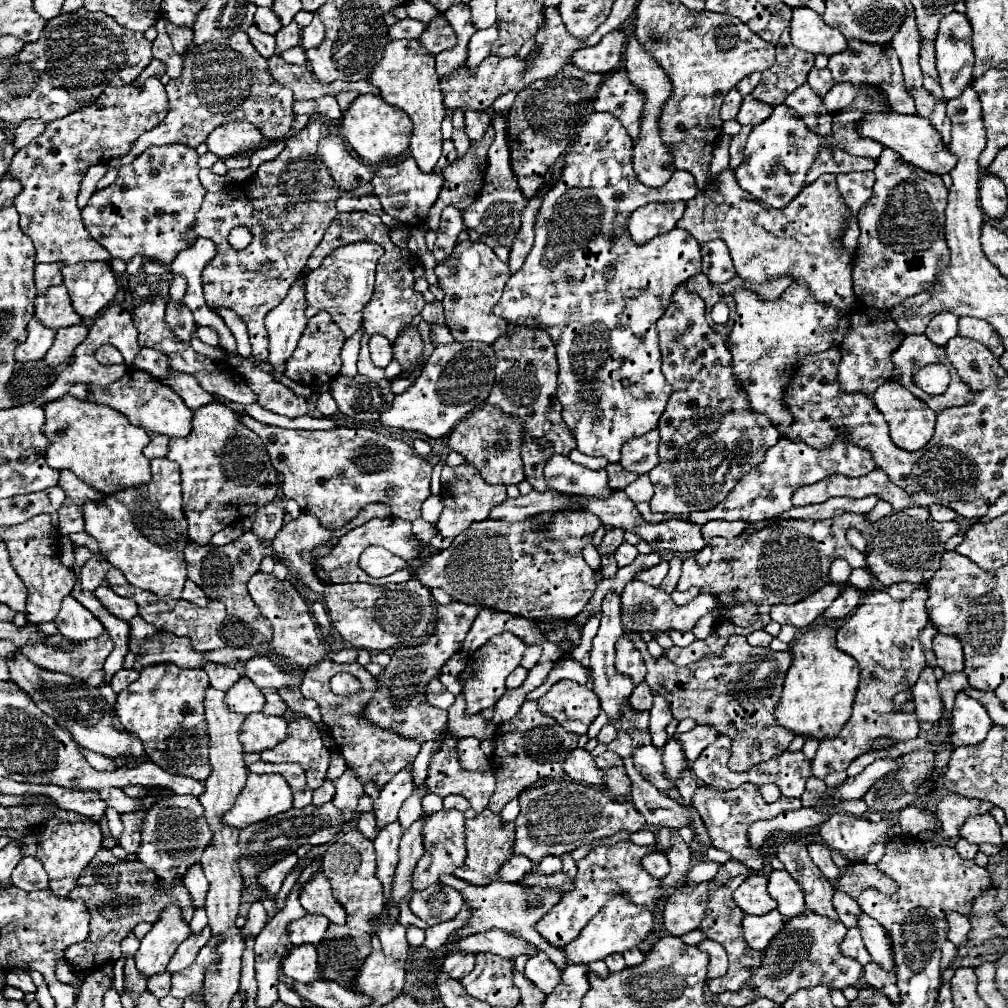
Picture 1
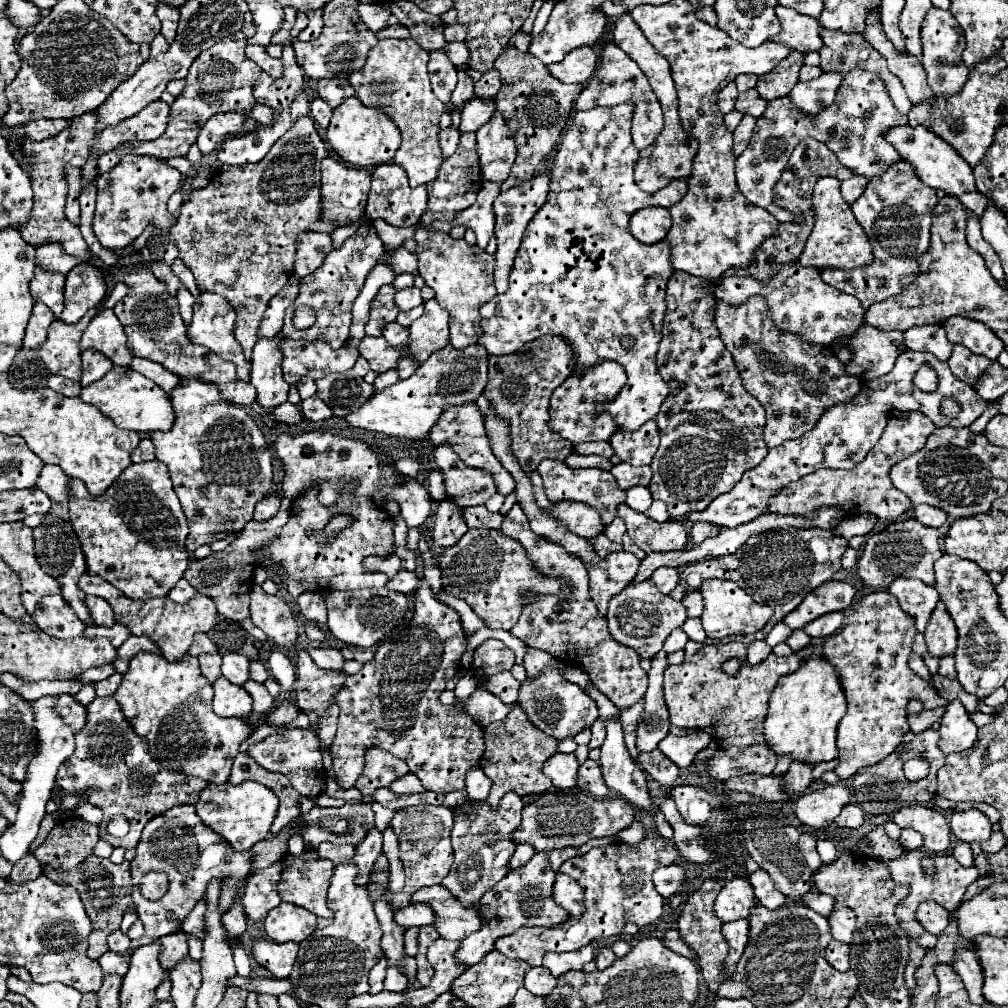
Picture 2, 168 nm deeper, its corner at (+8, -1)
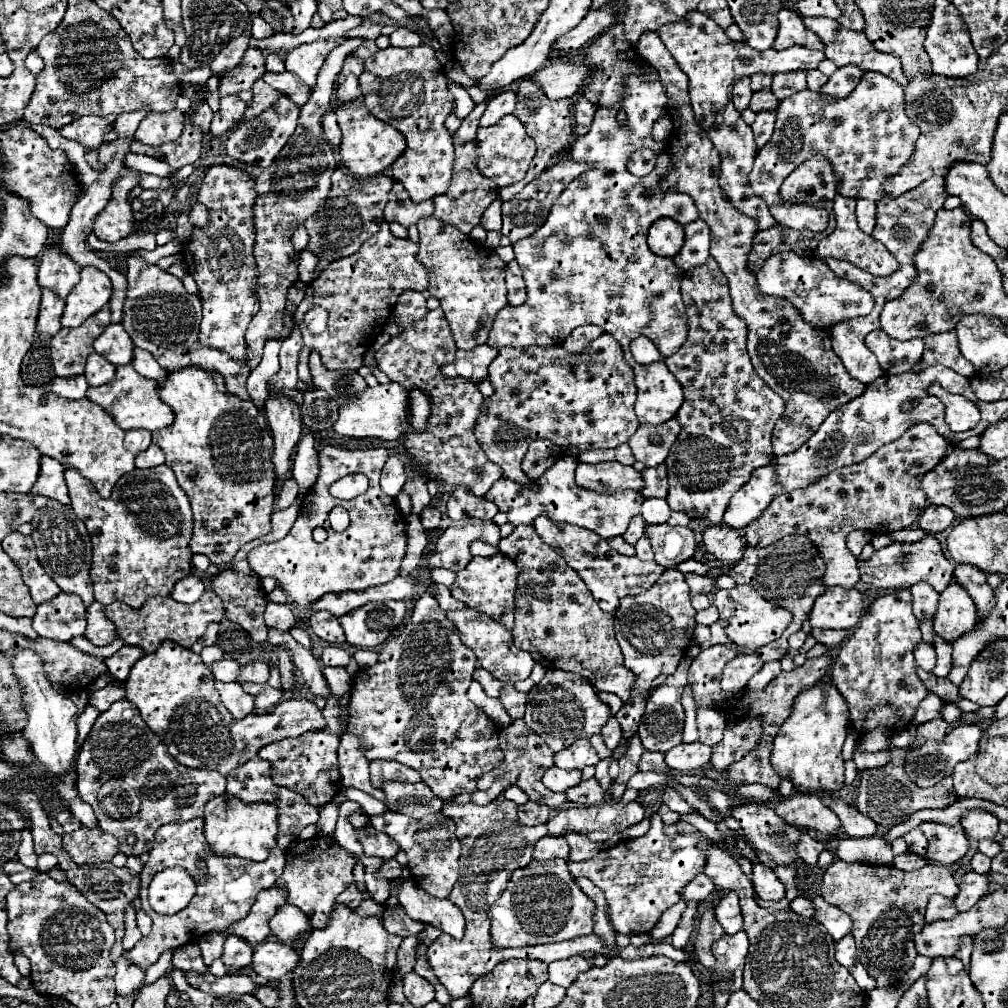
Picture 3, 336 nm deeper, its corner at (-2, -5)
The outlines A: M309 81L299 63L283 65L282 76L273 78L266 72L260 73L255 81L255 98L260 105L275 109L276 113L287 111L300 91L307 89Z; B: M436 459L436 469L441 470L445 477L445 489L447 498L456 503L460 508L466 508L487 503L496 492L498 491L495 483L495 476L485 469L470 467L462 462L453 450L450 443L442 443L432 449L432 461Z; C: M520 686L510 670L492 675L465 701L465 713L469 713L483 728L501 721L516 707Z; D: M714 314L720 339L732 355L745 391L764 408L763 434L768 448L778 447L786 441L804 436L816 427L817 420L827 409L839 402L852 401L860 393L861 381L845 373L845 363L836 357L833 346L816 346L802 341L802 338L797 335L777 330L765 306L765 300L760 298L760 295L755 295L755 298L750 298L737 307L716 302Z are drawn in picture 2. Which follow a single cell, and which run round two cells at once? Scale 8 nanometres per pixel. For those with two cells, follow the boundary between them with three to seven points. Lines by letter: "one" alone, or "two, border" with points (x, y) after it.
A: one
B: one
C: two, border (481, 687), (493, 692), (505, 702), (516, 703)
D: one

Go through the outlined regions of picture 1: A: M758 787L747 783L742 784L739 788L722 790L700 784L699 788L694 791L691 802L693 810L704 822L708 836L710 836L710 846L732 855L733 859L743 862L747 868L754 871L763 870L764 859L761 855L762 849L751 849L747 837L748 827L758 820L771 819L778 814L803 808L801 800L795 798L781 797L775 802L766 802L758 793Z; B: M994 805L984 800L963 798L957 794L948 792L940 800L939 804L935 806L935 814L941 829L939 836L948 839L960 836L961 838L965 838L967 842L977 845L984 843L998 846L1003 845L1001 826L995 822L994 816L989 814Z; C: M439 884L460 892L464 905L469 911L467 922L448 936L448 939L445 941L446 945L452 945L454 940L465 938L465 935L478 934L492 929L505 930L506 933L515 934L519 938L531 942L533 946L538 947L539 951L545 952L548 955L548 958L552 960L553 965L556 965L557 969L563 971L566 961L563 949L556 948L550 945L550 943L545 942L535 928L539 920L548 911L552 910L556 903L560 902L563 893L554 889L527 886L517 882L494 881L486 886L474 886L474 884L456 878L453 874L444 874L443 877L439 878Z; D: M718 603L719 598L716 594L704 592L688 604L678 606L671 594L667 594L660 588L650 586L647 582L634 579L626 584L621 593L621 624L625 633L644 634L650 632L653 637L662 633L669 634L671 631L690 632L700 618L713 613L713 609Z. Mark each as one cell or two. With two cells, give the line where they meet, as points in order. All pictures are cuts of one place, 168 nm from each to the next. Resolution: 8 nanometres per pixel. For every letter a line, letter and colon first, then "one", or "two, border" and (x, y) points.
A: one
B: two, border (988, 813), (971, 815), (962, 824), (959, 829), (959, 835)
C: one
D: one

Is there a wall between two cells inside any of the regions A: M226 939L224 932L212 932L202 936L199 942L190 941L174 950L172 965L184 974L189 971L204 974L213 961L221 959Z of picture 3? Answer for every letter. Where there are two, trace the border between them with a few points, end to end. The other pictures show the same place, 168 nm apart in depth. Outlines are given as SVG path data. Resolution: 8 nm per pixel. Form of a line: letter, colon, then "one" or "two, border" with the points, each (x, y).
A: two, border (198, 942), (202, 960), (208, 967)

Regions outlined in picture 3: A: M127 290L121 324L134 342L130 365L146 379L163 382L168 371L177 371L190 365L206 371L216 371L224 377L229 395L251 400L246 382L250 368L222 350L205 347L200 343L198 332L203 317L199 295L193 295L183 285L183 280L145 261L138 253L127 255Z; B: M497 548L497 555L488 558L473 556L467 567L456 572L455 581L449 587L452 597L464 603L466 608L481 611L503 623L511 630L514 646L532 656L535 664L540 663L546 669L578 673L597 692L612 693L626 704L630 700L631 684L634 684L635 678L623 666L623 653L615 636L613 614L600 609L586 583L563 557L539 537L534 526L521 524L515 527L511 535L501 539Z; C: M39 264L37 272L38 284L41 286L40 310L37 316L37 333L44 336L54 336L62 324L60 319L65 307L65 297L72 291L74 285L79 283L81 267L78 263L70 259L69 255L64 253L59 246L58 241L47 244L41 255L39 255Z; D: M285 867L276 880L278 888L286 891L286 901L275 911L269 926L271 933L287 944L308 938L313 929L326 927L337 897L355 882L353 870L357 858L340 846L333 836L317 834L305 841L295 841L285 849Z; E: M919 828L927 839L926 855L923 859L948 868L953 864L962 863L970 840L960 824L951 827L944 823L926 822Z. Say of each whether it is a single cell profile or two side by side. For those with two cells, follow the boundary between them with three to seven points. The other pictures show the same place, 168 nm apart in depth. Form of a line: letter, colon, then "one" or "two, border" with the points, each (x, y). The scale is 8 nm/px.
A: two, border (135, 346), (147, 350), (158, 364), (167, 371)
B: two, border (498, 553), (510, 559), (517, 568), (511, 630)
C: two, border (41, 287), (51, 288), (64, 299)
D: two, border (287, 903), (289, 902), (297, 906), (307, 916), (309, 924), (313, 928)
E: one

